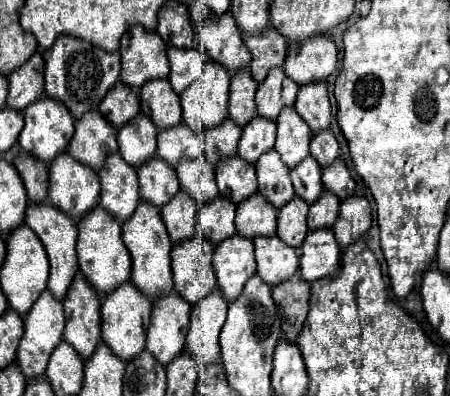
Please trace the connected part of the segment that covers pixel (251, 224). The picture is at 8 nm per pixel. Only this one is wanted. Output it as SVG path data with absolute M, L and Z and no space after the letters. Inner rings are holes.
M254 195L236 209L236 233L246 239L274 237L276 235L276 211L262 195Z

